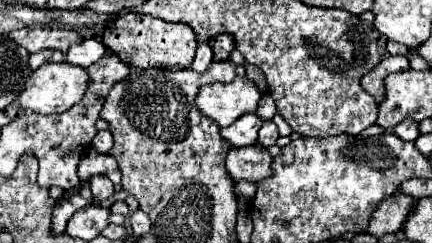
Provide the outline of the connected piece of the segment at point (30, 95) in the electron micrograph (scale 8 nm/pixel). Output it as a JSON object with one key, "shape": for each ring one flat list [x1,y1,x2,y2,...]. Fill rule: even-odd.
{"shape":[[48,63,42,65,40,69,32,71,32,77,26,81,26,87,22,89,18,101,22,109,40,113,40,115,50,115,50,113,64,113,72,105,76,105,86,91,88,83,88,73,82,67,68,65,68,63]]}

